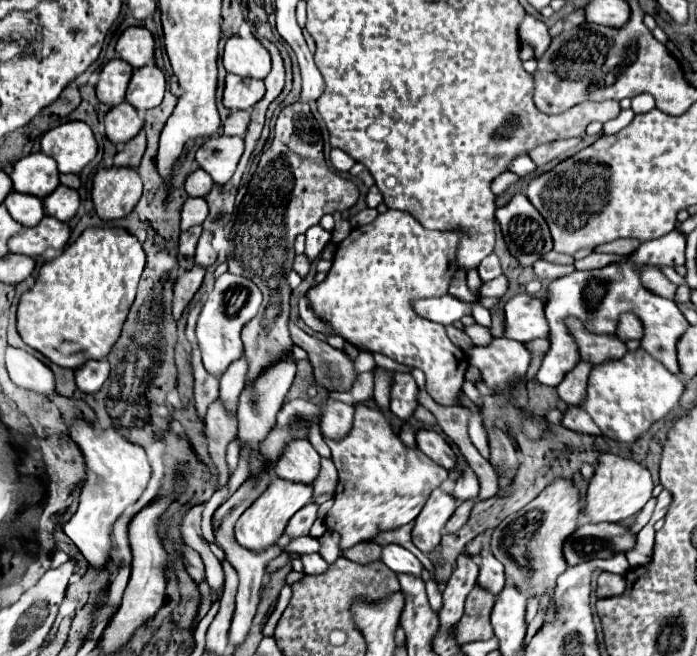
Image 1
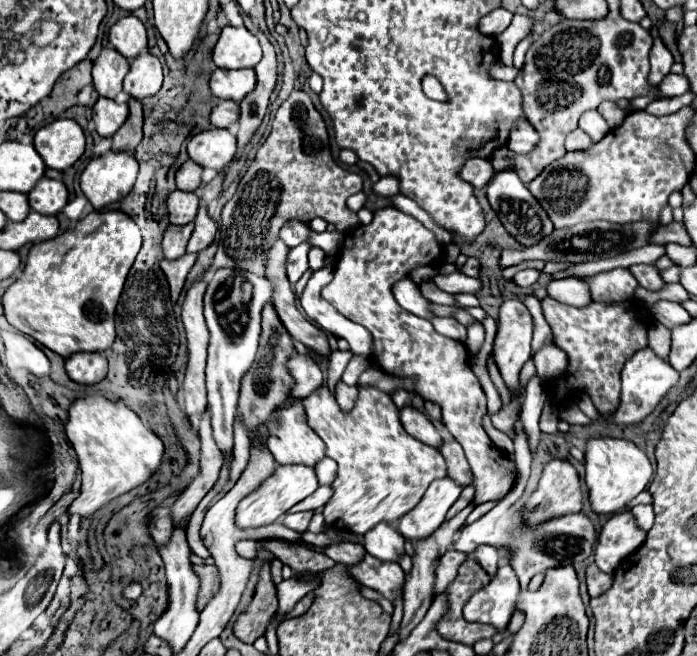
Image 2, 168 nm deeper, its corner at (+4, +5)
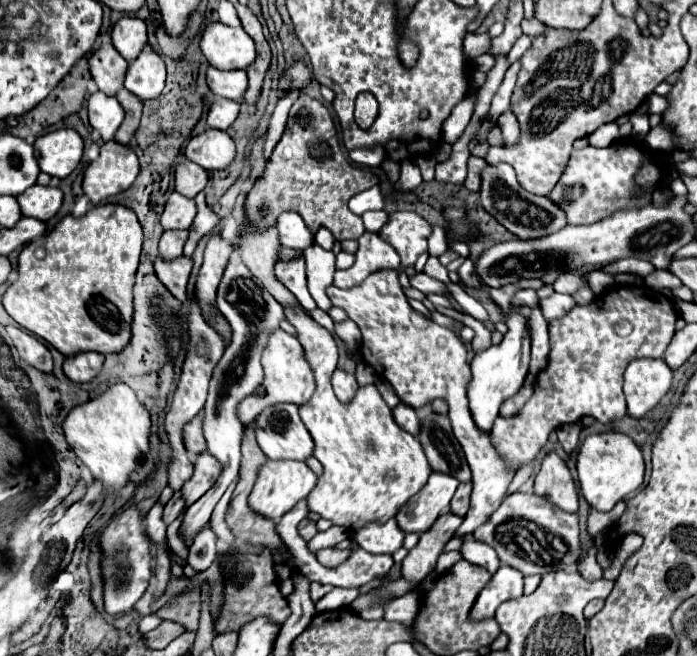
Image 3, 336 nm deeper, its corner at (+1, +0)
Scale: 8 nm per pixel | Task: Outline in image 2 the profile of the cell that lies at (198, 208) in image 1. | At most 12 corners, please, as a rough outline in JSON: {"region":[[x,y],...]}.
{"region":[[175,190],[167,198],[171,224],[193,222],[199,198]]}

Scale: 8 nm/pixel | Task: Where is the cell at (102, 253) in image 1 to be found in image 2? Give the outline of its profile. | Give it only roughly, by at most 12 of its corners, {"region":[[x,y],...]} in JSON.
{"region":[[95,210],[27,254],[5,318],[63,358],[103,352],[141,250]]}

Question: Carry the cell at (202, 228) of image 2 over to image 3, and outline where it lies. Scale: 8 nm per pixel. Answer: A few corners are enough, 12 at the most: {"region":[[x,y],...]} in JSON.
{"region":[[202,191],[196,195],[198,215],[190,227],[184,255],[192,257],[198,241],[220,223],[206,205]]}

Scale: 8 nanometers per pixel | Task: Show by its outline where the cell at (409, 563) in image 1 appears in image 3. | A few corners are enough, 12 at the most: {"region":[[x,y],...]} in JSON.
{"region":[[394,519],[354,531],[362,549],[392,555],[404,545]]}

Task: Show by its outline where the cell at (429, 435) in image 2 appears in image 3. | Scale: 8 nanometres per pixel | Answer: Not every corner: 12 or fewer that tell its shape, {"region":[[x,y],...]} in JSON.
{"region":[[400,403],[392,413],[404,431],[418,437],[420,419]]}

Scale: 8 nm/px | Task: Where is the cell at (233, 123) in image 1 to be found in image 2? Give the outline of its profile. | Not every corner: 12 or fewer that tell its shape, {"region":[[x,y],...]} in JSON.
{"region":[[219,100],[211,126],[229,128],[239,120],[239,102]]}

